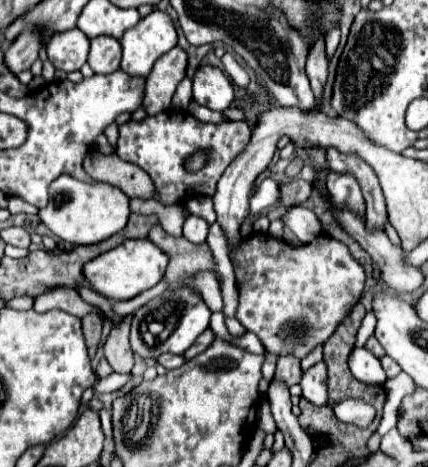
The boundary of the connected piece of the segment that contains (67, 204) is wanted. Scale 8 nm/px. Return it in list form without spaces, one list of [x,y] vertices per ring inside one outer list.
[[[61,174],[49,186],[49,204],[39,210],[41,222],[57,234],[63,242],[69,244],[97,244],[113,234],[121,232],[127,224],[131,210],[129,210],[129,196],[123,194],[117,186],[95,182],[85,184],[69,174]]]

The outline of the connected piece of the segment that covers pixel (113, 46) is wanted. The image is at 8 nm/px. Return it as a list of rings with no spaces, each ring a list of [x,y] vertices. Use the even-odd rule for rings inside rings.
[[[97,36],[91,40],[89,66],[97,74],[111,74],[119,68],[121,62],[121,44],[113,36]]]

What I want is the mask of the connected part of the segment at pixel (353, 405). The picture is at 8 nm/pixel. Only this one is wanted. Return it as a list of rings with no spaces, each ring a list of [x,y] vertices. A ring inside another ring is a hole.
[[[345,398],[343,404],[337,402],[331,408],[333,408],[333,414],[341,422],[353,424],[357,428],[367,428],[373,422],[373,418],[375,418],[375,408],[369,402],[361,400],[361,398]]]

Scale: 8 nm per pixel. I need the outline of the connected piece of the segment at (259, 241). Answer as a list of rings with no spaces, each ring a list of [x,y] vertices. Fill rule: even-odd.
[[[255,232],[243,238],[237,246],[233,246],[229,258],[235,268],[237,294],[239,294],[239,306],[235,318],[243,324],[245,330],[255,332],[263,342],[265,350],[275,356],[293,354],[295,358],[303,360],[315,346],[323,346],[363,294],[365,284],[363,268],[351,256],[349,248],[343,242],[327,234],[317,236],[309,244],[291,246],[285,240],[273,238],[269,232]]]

